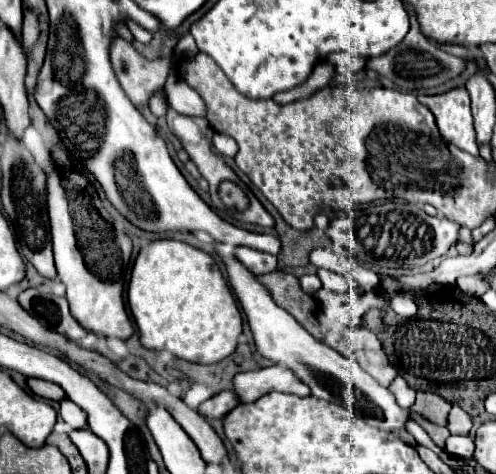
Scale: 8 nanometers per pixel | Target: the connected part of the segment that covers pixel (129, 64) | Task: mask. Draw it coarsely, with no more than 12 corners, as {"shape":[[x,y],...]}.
{"shape":[[116,36],[110,58],[136,108],[164,86],[172,55],[150,62]]}

